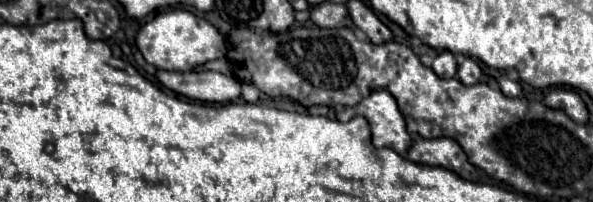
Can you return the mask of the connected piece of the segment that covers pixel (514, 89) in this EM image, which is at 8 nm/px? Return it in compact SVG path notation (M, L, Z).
M503 75L499 79L499 89L507 97L519 97L519 93L521 93L521 85L517 81L511 81L507 75Z

